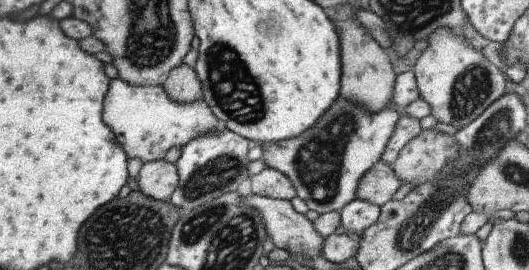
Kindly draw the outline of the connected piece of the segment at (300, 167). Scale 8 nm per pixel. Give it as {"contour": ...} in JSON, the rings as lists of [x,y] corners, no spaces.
{"contour":[[[340,95],[319,121],[300,135],[282,142],[258,143],[263,149],[261,159],[268,168],[279,171],[292,182],[297,196],[306,201],[309,209],[318,211],[320,215],[329,211],[339,212],[349,201],[356,199],[361,177],[381,159],[399,120],[394,105],[392,101],[392,104],[386,104],[381,110],[369,112],[364,106],[359,106],[358,102],[351,102]]]}

